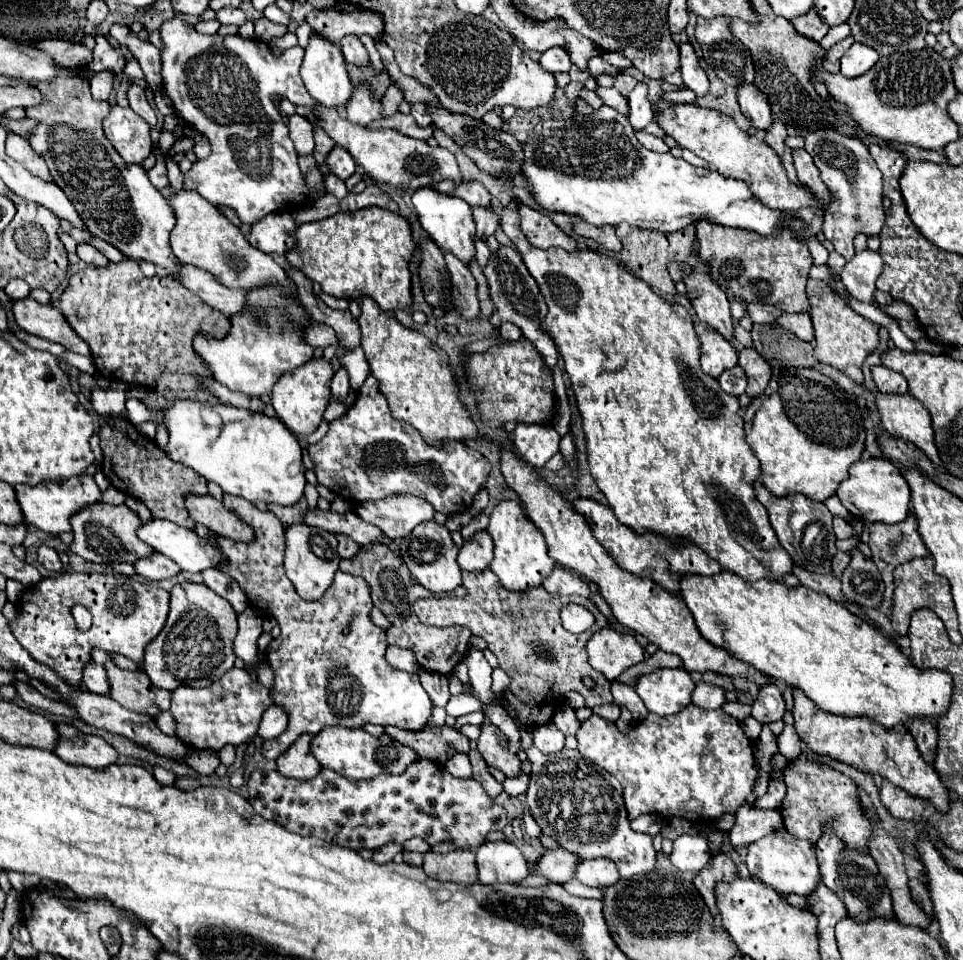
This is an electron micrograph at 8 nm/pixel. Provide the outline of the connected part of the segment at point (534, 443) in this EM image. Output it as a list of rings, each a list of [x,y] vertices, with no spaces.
[[[519,423],[513,445],[517,453],[533,467],[543,467],[559,451],[559,435],[551,425]]]

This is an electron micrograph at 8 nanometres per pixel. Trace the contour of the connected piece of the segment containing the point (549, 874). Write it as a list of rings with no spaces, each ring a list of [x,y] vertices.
[[[563,847],[545,849],[545,853],[539,857],[539,861],[535,865],[531,865],[531,875],[541,875],[549,883],[565,885],[567,881],[571,881],[575,877],[579,863],[581,863],[581,857]]]

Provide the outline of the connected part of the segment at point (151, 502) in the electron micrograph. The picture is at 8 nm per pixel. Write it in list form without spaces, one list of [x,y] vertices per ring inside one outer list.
[[[103,417],[99,439],[105,455],[101,463],[101,471],[105,473],[105,477],[111,481],[115,489],[143,501],[151,511],[151,515],[157,519],[169,519],[187,529],[195,527],[195,521],[189,517],[183,505],[183,495],[207,493],[207,481],[201,475],[197,475],[195,471],[189,471],[187,467],[181,467],[181,463],[173,463],[165,455],[165,451],[161,451],[153,441],[139,435],[133,423],[127,423],[119,417]]]

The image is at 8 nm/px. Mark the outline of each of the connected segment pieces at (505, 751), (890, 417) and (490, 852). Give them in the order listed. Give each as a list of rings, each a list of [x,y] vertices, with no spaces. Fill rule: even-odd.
[[[489,723],[481,725],[479,753],[483,755],[489,767],[503,771],[505,777],[515,777],[521,773],[521,759],[509,751],[507,737],[495,725],[489,725]]]
[[[877,395],[877,407],[879,407],[879,415],[881,415],[881,423],[887,429],[887,433],[893,439],[903,439],[907,443],[913,443],[915,447],[919,447],[935,467],[941,467],[941,459],[933,441],[933,427],[931,427],[931,415],[929,411],[911,395]]]
[[[485,841],[477,849],[477,869],[481,883],[515,883],[529,875],[529,865],[521,851],[509,841]]]

